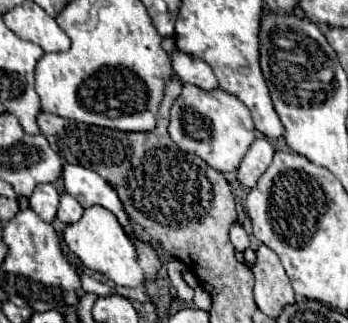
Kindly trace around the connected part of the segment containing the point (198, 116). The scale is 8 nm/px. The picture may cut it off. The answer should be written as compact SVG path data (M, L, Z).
M183 84L181 94L171 106L169 134L185 152L199 156L219 172L235 172L245 152L257 138L251 112L237 96L221 88L207 92L193 84Z

